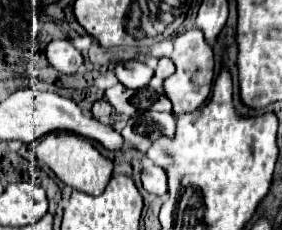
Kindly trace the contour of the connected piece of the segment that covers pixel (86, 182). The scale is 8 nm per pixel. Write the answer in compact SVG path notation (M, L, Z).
M53 132L53 134L45 136L35 146L35 156L43 164L47 164L61 182L65 182L67 186L71 186L75 190L91 194L91 196L97 196L105 190L105 186L111 178L111 170L113 170L113 162L109 158L105 158L87 138L83 138L79 134L71 134L71 132Z

